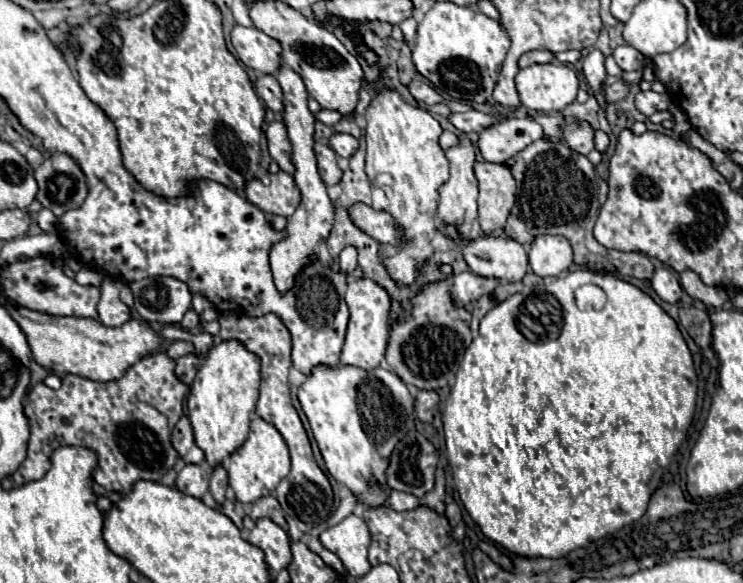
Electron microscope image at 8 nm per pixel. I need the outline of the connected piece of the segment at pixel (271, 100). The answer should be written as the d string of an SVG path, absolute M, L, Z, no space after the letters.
M261 75L255 81L255 89L273 113L283 113L283 91L279 81L273 75Z

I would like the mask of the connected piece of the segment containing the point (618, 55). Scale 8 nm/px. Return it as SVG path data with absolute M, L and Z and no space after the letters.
M621 45L621 47L617 47L617 49L613 51L613 57L615 57L617 65L619 65L621 69L625 69L625 71L629 71L629 69L639 69L639 67L645 67L645 65L647 65L645 57L643 57L637 49L633 49L631 45Z

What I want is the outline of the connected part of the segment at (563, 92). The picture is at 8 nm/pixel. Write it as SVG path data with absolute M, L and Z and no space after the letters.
M535 63L521 69L515 77L515 83L521 103L527 109L545 113L563 111L575 101L579 89L577 73L565 63Z

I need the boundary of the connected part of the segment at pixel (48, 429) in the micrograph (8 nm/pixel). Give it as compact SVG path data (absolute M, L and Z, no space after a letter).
M155 353L133 365L121 379L97 383L79 375L65 375L61 389L39 383L25 401L31 439L27 457L15 473L1 479L5 489L25 485L45 473L45 459L57 447L73 445L97 453L93 479L107 491L127 493L137 479L161 481L177 463L179 455L171 447L171 431L183 415L183 397L189 391L175 373L175 363L165 353Z

